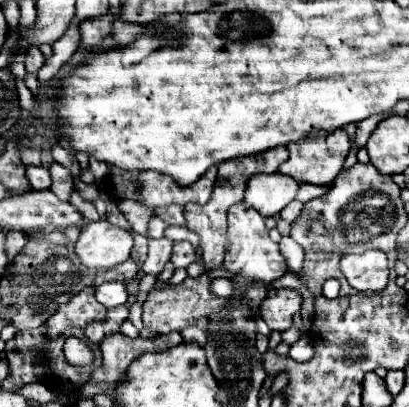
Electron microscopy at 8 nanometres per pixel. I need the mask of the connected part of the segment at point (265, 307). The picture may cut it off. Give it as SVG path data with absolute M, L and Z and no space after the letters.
M290 288L268 290L266 298L260 304L260 316L268 324L270 330L284 332L292 326L294 314L300 312L300 294Z

